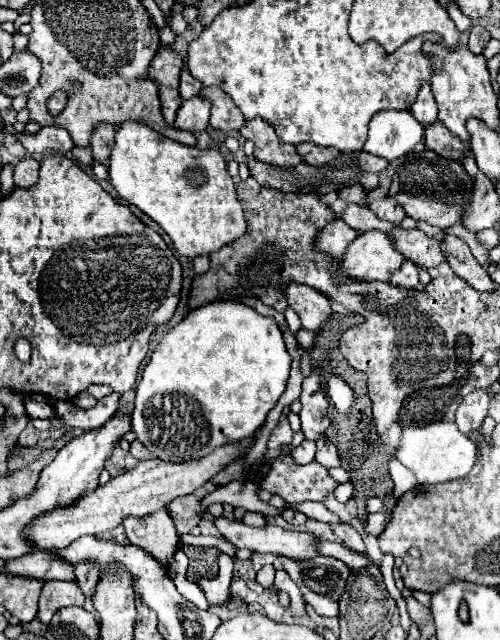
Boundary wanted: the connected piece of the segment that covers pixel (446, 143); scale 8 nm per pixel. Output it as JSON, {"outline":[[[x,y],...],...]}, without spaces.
{"outline":[[[438,120],[424,128],[424,144],[428,150],[434,150],[436,154],[450,158],[450,160],[460,160],[470,150],[466,142],[458,140],[458,136],[454,136]]]}

